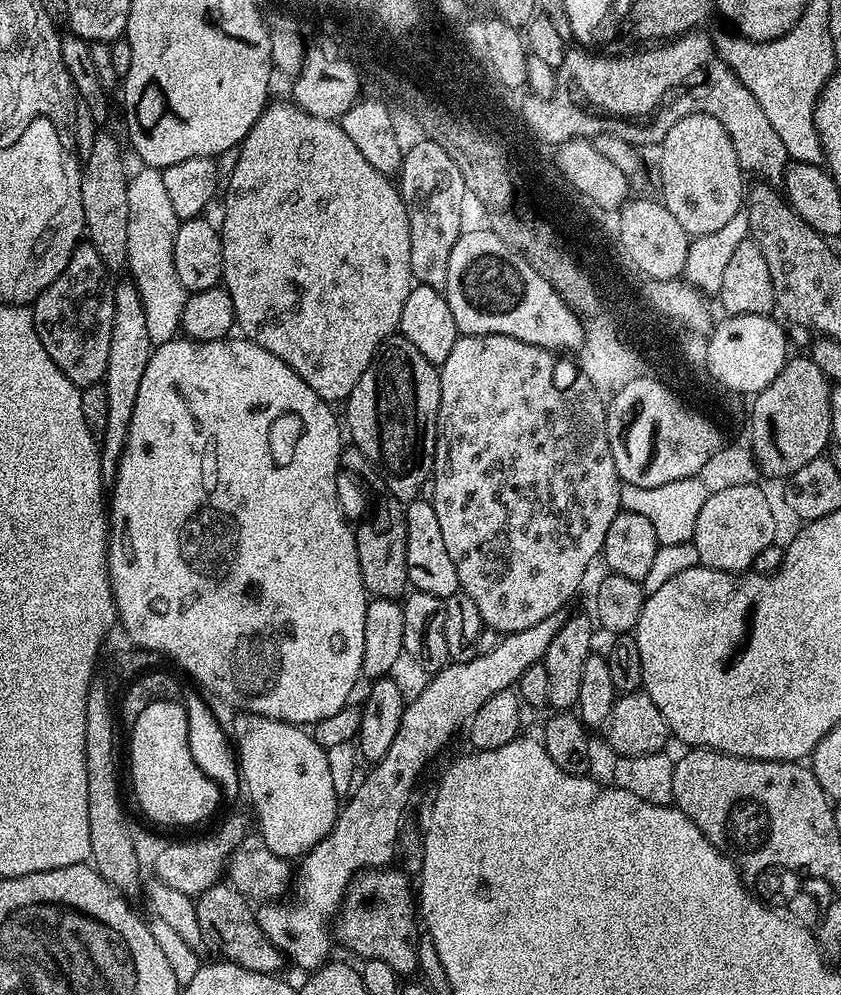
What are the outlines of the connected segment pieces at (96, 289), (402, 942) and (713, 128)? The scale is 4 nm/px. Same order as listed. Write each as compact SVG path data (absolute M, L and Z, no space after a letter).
M87 242L76 245L74 254L62 274L42 290L40 297L31 305L34 326L38 330L38 338L42 346L46 346L46 354L54 358L54 362L74 382L76 387L87 390L91 384L99 385L106 374L106 362L110 358L110 334L114 322L114 291L113 285L108 285L110 273L107 266L102 262L98 250Z
M385 866L368 870L349 883L334 917L334 936L359 958L386 962L397 976L407 978L420 960L422 928L418 923L413 885L411 888L407 878L394 869Z
M695 112L670 126L666 130L664 139L658 145L660 151L660 192L662 203L678 223L682 230L686 230L689 238L695 238L706 234L712 234L726 225L726 222L738 214L746 204L746 188L744 192L744 179L746 173L738 162L738 154L734 150L734 142L730 142L730 134L710 114Z

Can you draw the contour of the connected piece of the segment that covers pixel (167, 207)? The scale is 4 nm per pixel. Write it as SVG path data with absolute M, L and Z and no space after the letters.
M140 166L128 178L126 190L130 202L130 222L127 227L127 271L132 271L131 281L136 285L146 310L146 326L150 329L153 345L165 344L177 339L181 331L180 319L190 293L178 282L178 270L174 270L174 240L181 221L174 214L174 206L166 195L162 171L158 168Z

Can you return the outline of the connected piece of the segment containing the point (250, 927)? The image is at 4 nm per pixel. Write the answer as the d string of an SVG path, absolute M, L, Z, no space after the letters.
M221 882L210 890L195 897L198 926L205 941L212 943L221 952L223 959L229 964L241 964L251 972L279 973L280 967L286 964L284 953L279 952L266 938L262 926L258 926L253 905L241 892L237 892L231 884Z

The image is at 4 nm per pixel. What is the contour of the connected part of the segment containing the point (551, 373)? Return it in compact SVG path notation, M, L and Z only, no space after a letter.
M502 334L457 335L454 350L450 350L450 358L446 358L446 362L438 368L440 405L436 419L436 457L432 463L430 499L434 514L438 514L438 523L442 525L442 539L446 541L446 550L454 562L454 570L458 570L460 591L474 598L478 614L491 631L493 628L500 632L496 634L526 630L526 626L534 626L534 622L542 622L542 618L550 618L550 614L561 611L565 607L563 604L579 590L580 583L588 572L588 563L603 553L606 530L610 530L610 522L614 522L614 518L622 511L622 481L614 466L614 454L610 454L605 397L583 378L577 378L569 388L563 388L556 381L556 360L557 357L547 348L527 344L518 338Z

